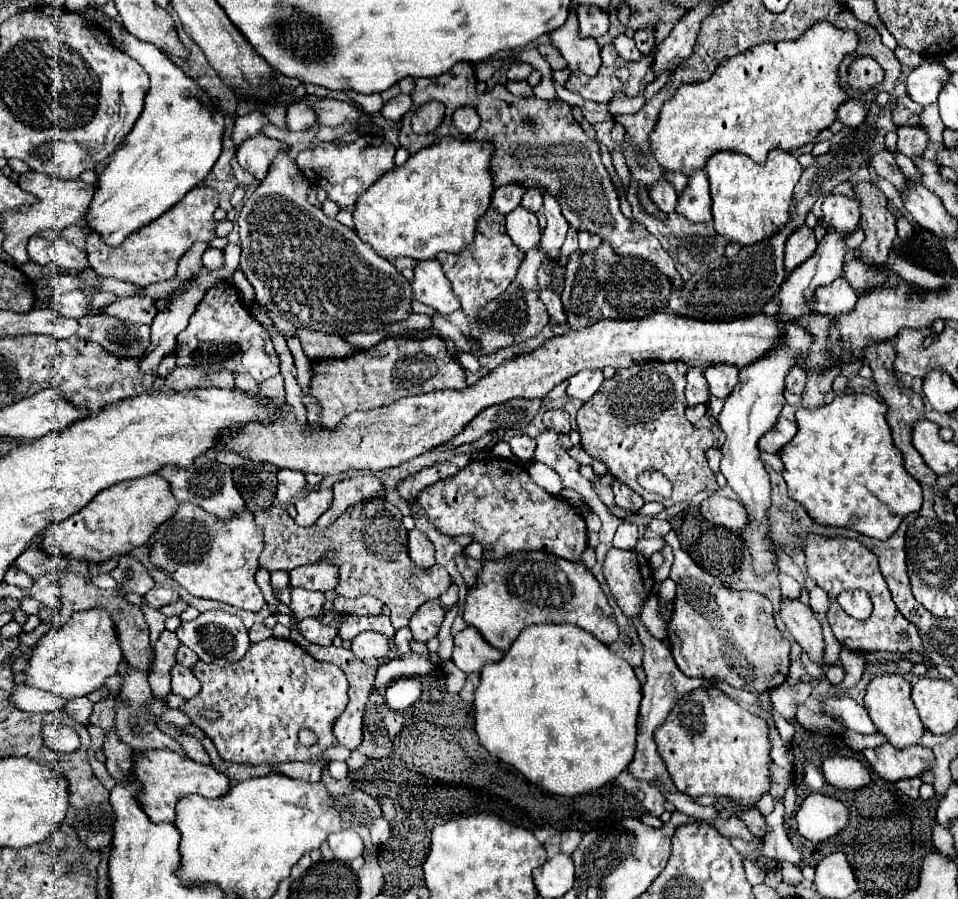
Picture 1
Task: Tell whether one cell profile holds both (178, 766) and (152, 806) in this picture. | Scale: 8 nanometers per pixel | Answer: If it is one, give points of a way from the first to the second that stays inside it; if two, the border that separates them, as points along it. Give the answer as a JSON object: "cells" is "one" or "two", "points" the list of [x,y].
{"cells":"one","points":[[161,783]]}

